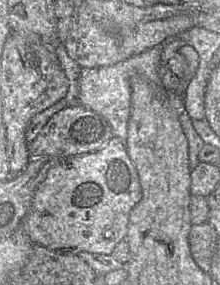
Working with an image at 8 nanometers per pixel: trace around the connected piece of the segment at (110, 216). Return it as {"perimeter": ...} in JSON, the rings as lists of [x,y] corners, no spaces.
{"perimeter":[[[112,137],[94,152],[58,160],[53,164],[36,189],[21,227],[34,245],[41,245],[57,253],[77,255],[80,252],[89,252],[111,255],[115,246],[125,240],[130,213],[141,197],[139,176],[128,156],[126,145],[122,139]]]}

